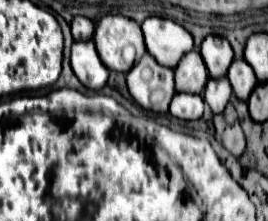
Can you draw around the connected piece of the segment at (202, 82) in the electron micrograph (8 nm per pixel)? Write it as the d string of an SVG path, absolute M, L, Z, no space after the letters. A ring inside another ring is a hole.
M196 49L180 59L180 63L174 67L174 75L176 75L176 91L190 93L202 93L210 79L202 55Z

